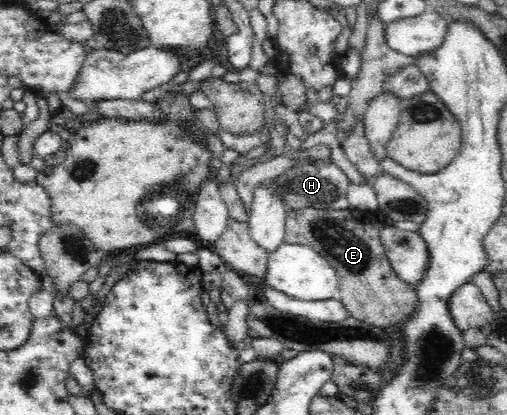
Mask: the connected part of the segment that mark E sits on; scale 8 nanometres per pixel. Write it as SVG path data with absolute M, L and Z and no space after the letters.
M292 210L286 215L285 243L298 243L313 249L322 255L334 267L338 277L338 291L340 301L351 313L352 318L361 320L374 327L393 327L399 321L405 321L415 309L414 285L401 281L394 274L389 258L385 255L380 240L380 231L384 226L379 220L377 212L360 213L358 210Z

